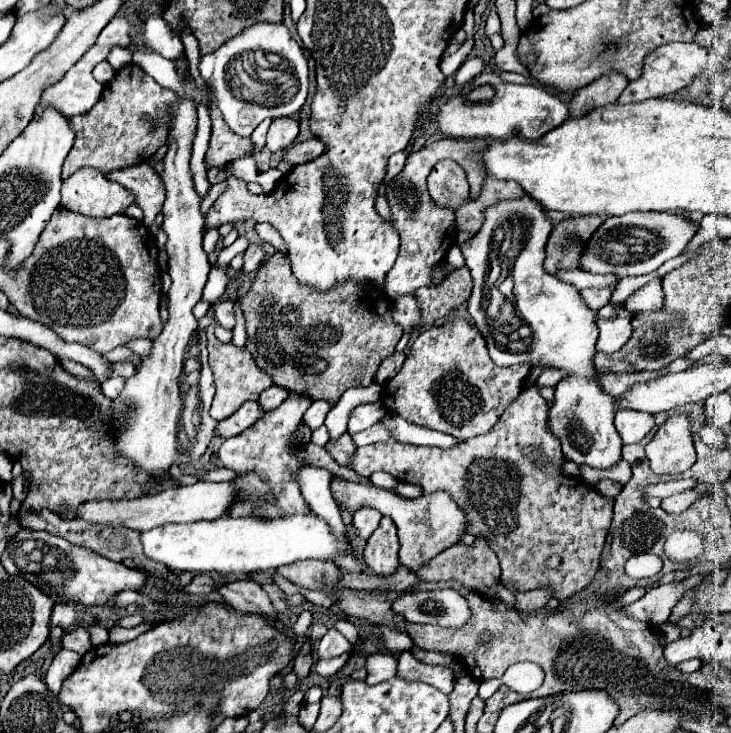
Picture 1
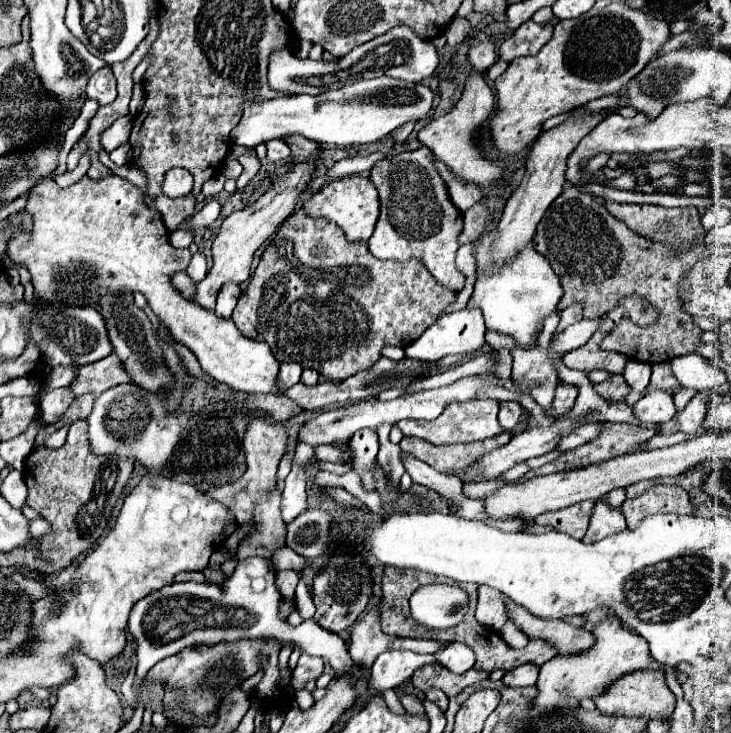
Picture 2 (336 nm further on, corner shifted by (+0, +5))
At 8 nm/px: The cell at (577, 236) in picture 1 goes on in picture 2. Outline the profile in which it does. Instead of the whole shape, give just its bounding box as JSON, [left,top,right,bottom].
[534,184,708,364]

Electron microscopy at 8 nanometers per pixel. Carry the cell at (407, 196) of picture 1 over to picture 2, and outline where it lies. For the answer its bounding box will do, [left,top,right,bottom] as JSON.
[368,146,466,292]

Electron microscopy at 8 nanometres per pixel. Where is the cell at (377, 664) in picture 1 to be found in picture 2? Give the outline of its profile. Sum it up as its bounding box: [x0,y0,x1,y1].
[396,688,426,716]

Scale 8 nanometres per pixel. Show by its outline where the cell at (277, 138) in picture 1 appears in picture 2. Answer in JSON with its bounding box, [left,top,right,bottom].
[268,140,290,162]

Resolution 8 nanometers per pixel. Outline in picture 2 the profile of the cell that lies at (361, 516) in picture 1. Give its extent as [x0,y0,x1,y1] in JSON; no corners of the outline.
[348,428,378,490]

